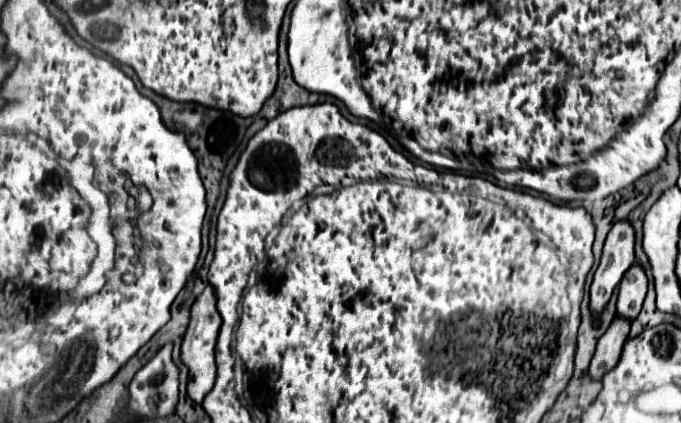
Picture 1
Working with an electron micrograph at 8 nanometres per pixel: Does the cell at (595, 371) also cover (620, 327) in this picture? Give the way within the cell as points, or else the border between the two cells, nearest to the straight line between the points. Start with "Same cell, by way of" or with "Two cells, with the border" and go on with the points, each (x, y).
Same cell, by way of (594, 370)

